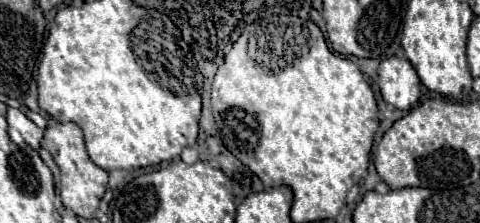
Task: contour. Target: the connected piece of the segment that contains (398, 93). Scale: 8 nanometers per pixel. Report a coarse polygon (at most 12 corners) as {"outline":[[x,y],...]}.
{"outline":[[384,59],[384,101],[406,111],[418,103],[420,79],[408,59]]}

